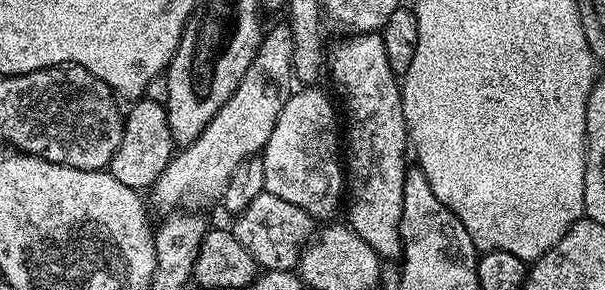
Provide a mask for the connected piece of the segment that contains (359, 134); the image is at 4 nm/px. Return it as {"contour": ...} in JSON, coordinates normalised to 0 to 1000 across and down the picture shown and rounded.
{"contour":[[[583,114],[564,128],[550,166],[540,176],[540,259],[550,269],[554,297],[564,310],[570,383],[577,393],[577,441],[567,452],[567,603],[574,621],[574,714],[577,700],[575,779],[613,859],[620,859],[631,897],[650,900],[663,876],[663,752],[666,748],[666,624],[673,586],[669,562],[669,490],[679,479],[679,455],[669,421],[663,286],[658,259],[640,214],[640,169],[628,117]]]}

